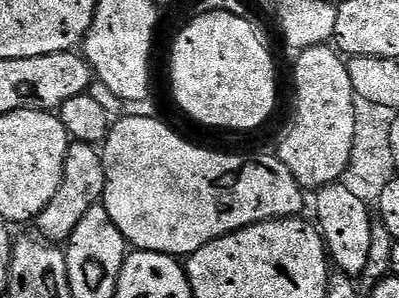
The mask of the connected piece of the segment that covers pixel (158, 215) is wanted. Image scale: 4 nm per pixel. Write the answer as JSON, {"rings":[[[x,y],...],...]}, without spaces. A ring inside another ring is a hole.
{"rings":[[[122,117],[119,121],[117,118],[100,152],[104,163],[104,191],[100,204],[119,228],[127,246],[135,250],[147,249],[186,259],[200,247],[235,233],[237,229],[257,221],[297,217],[303,212],[303,186],[277,155],[269,157],[262,153],[259,157],[245,157],[242,153],[217,153],[214,149],[185,141],[176,130],[169,129],[154,117]]]}

